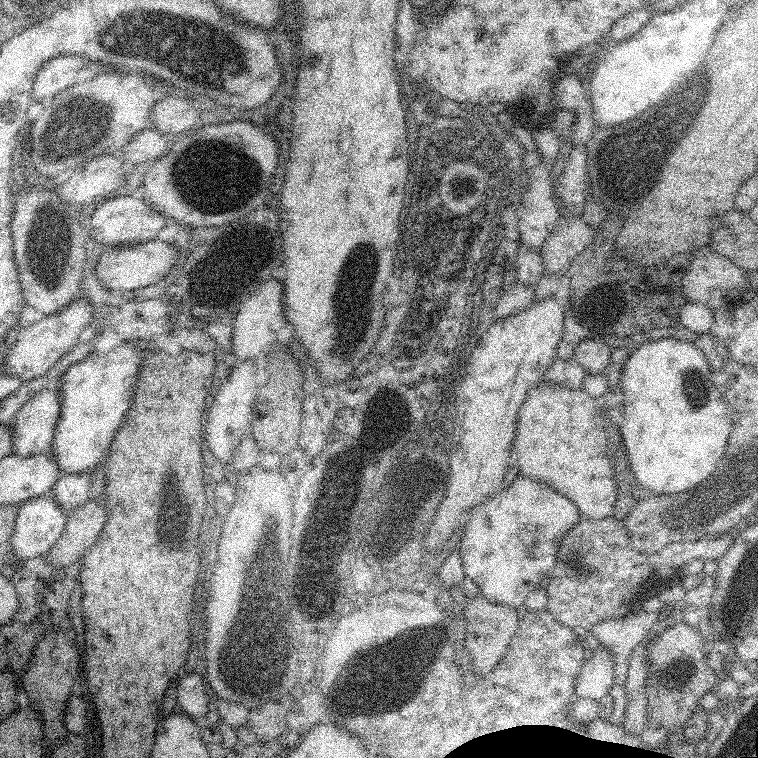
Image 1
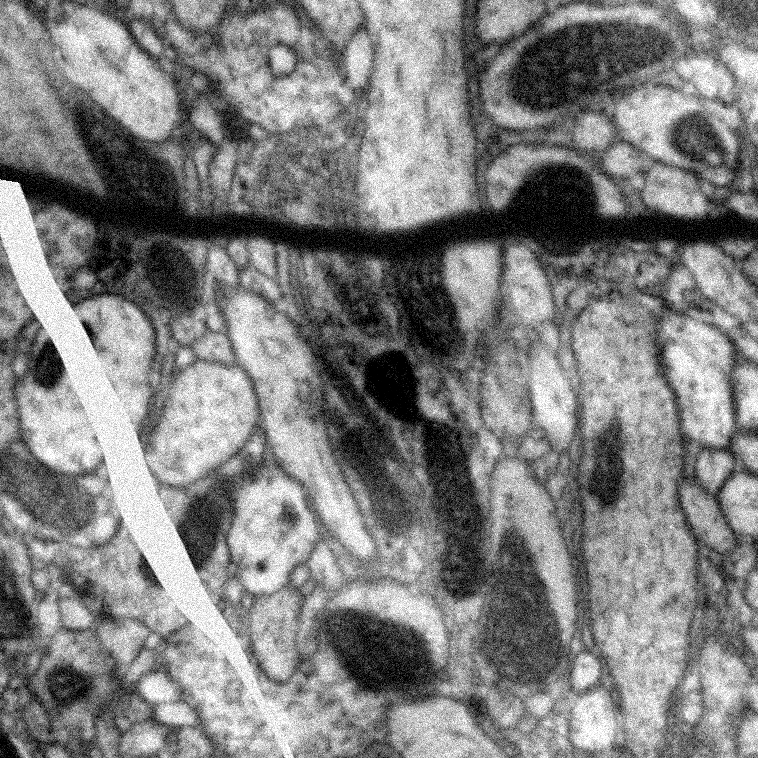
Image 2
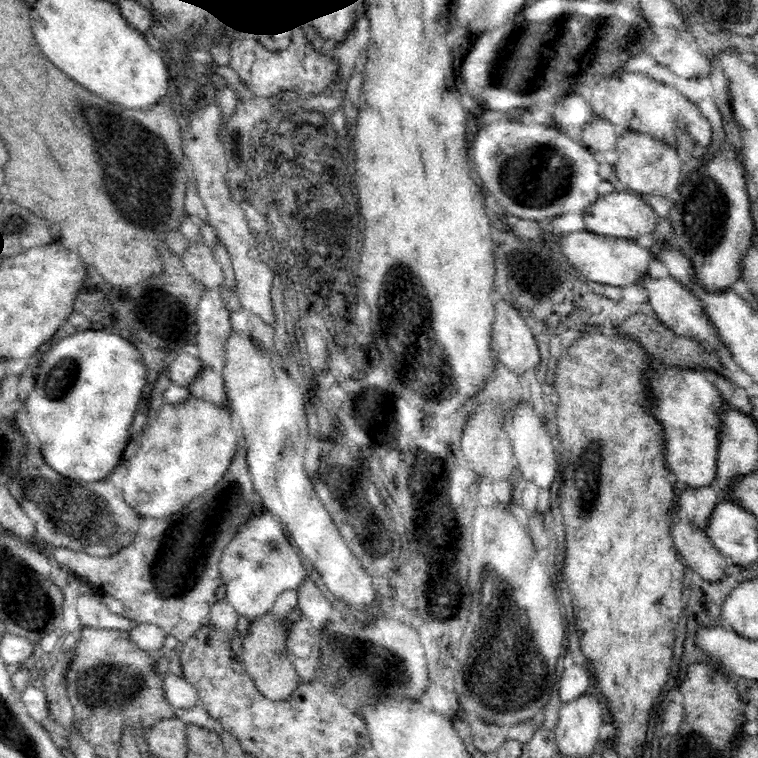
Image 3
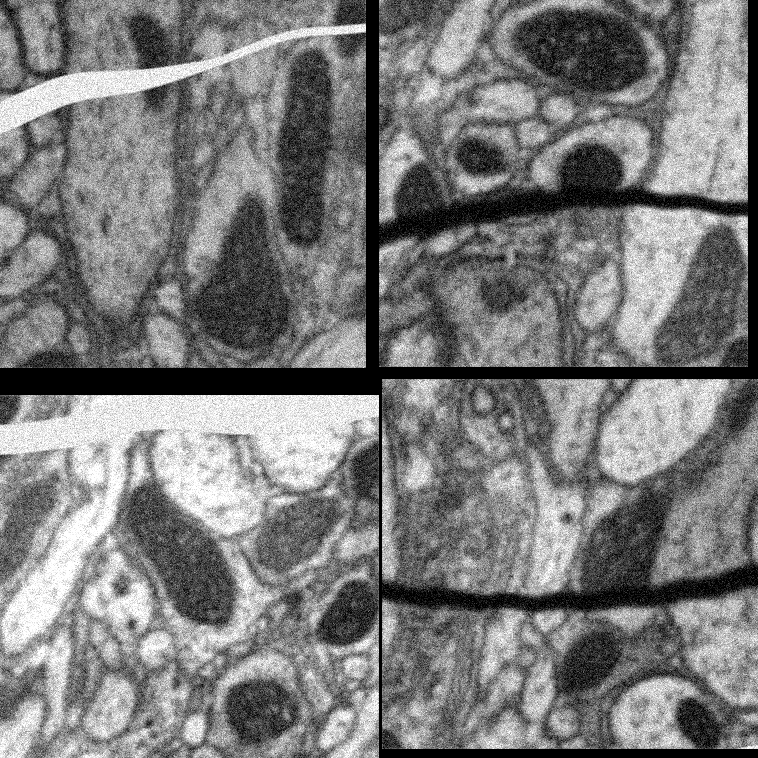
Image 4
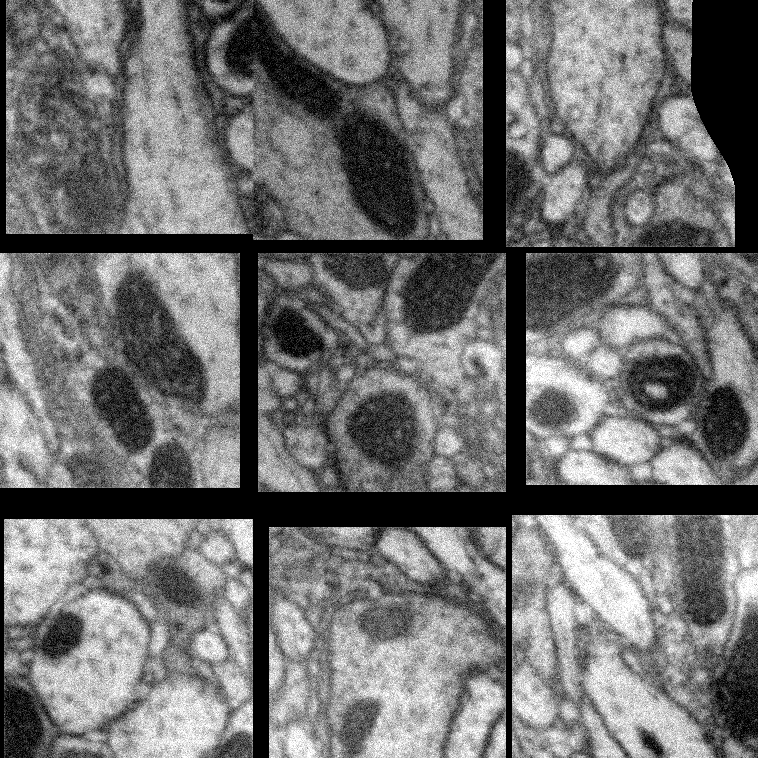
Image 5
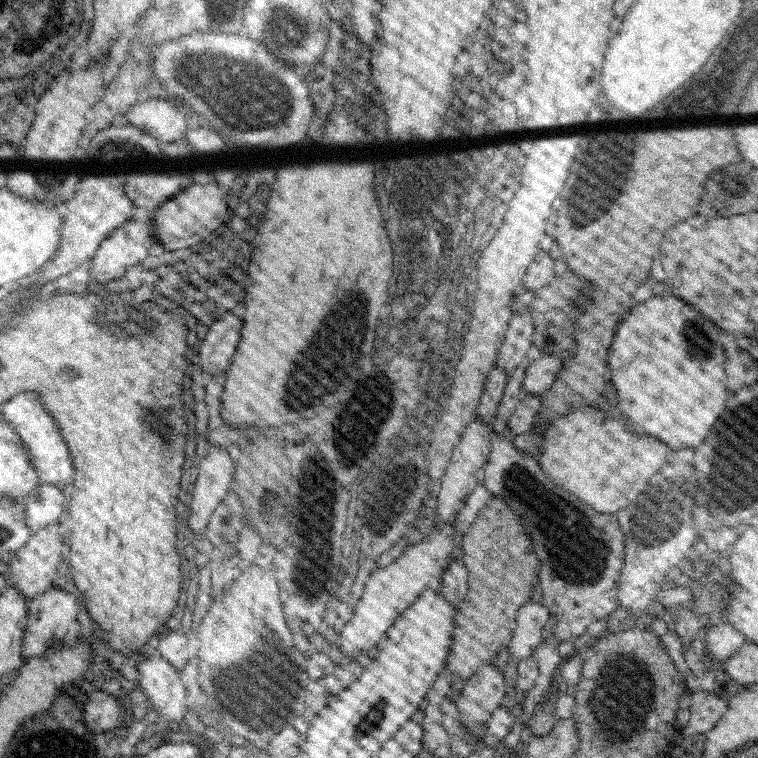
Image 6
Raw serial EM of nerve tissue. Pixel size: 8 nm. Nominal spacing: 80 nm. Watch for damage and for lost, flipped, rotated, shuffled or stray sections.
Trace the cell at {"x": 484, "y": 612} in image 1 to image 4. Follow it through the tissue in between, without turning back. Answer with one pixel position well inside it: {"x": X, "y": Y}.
{"x": 114, "y": 704}

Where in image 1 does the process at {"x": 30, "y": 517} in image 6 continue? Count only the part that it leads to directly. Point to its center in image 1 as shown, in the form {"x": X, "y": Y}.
{"x": 72, "y": 490}

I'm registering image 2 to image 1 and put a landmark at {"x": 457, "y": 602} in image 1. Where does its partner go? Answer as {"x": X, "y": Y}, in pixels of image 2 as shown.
{"x": 311, "y": 583}

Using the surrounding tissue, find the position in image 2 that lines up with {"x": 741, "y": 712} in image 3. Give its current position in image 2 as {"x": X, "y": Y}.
{"x": 755, "y": 701}

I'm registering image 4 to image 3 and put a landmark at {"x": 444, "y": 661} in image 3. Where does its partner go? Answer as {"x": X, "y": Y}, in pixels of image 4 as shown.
{"x": 304, "y": 291}

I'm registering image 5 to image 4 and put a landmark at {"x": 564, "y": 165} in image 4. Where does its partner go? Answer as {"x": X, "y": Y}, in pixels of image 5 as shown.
{"x": 580, "y": 399}

